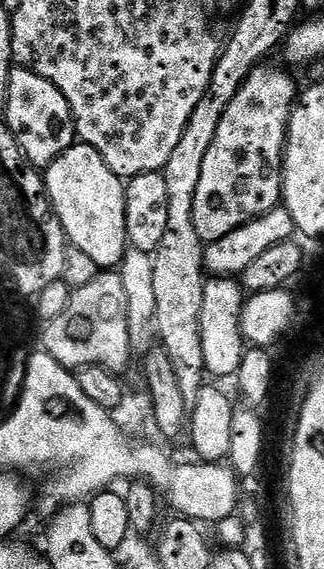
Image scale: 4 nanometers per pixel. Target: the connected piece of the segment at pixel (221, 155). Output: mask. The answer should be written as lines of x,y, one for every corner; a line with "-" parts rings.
267,66
257,67
245,78
239,93
235,93
235,99
223,113
215,141
211,141
211,149
207,149
203,160
193,216
195,229
205,243
227,237
231,229
239,229
241,223
256,219
259,214
256,203
266,203
264,206
272,209
282,202
285,136
293,104
299,98
299,87
287,72

